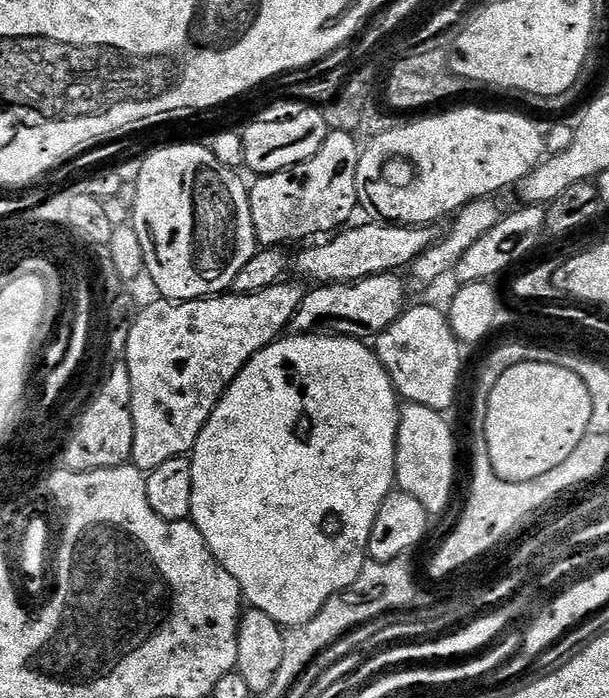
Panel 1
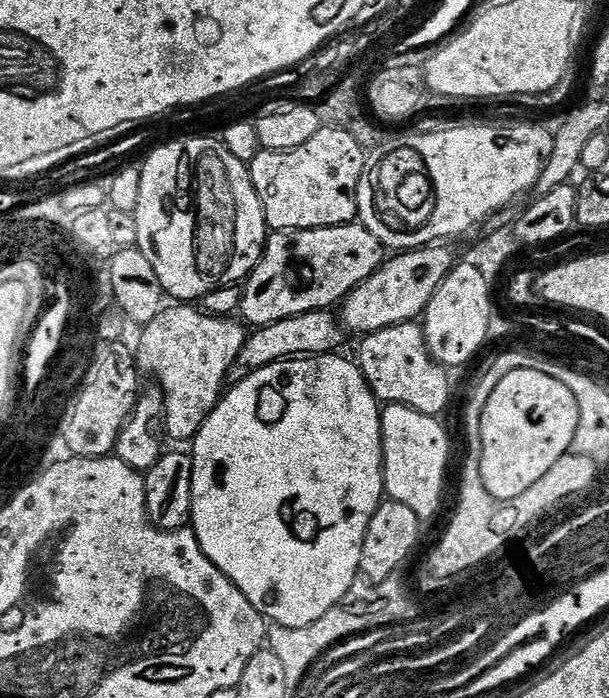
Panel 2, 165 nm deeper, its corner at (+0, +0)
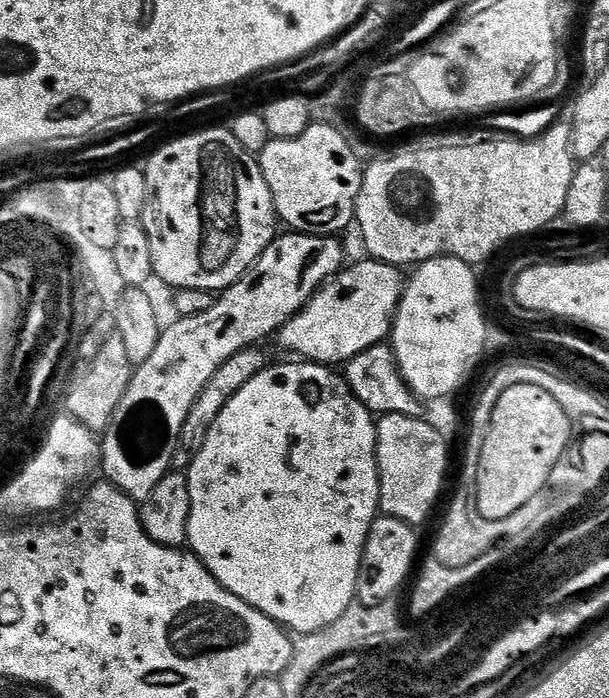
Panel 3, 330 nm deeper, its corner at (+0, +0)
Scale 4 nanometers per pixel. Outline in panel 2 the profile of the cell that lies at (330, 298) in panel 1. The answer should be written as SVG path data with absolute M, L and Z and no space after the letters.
M314 310L306 314L298 314L294 318L282 318L282 322L268 324L265 328L256 328L249 331L248 341L240 351L240 357L232 367L231 379L233 381L245 380L250 374L262 370L266 366L276 364L279 360L309 356L323 356L337 351L336 348L346 337L341 321L332 317L328 310Z

